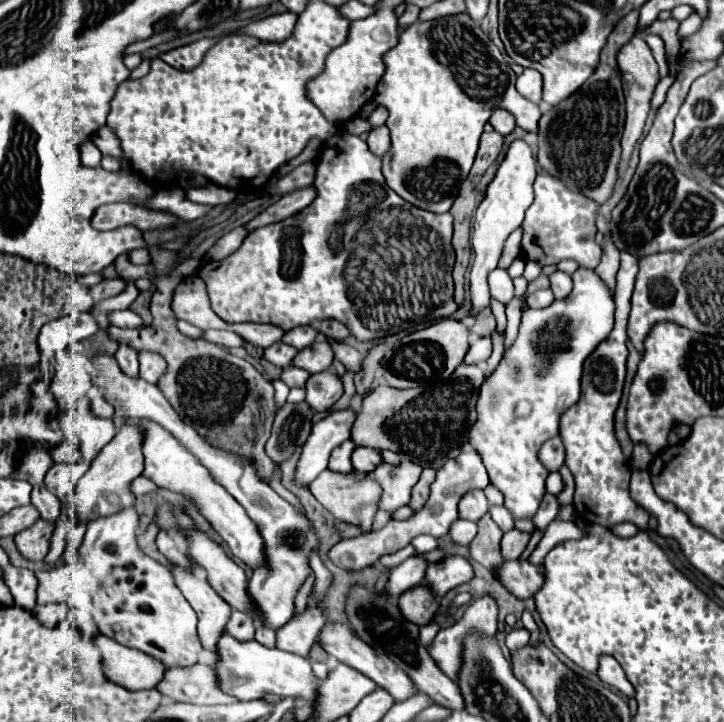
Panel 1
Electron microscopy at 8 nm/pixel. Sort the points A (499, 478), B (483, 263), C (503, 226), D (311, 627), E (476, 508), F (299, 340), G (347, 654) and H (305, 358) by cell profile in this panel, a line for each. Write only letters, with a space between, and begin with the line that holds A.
A
B C
D
E
F
G
H

